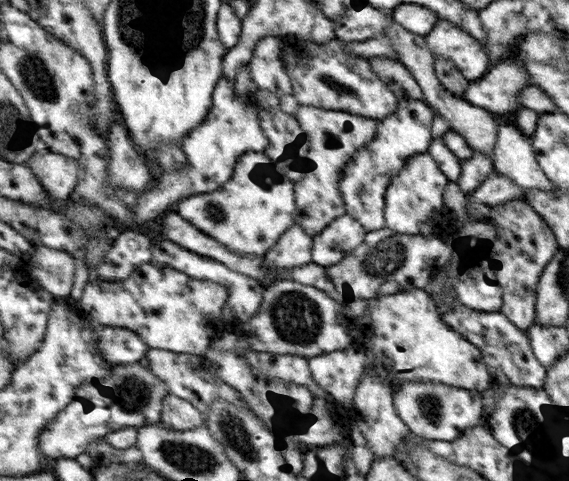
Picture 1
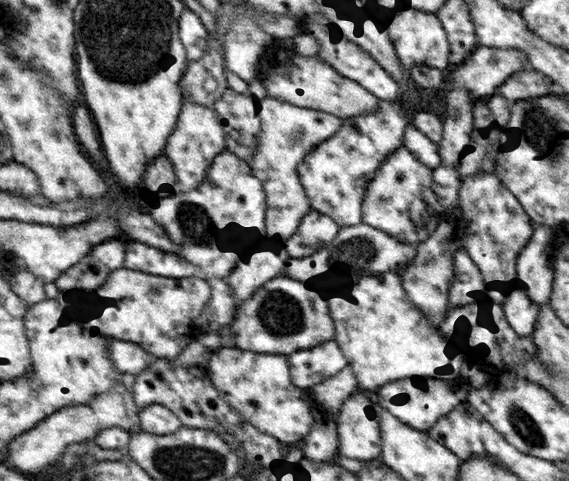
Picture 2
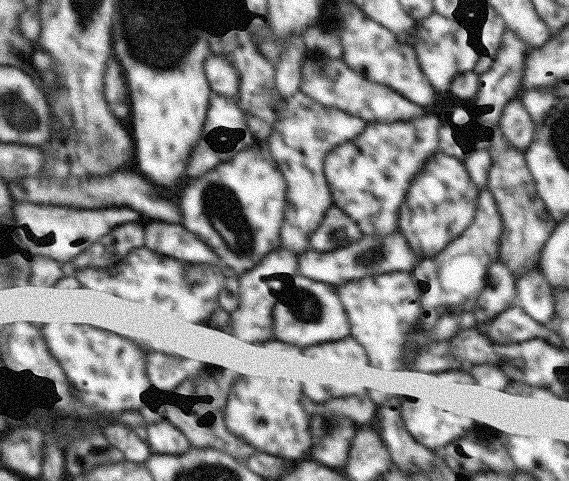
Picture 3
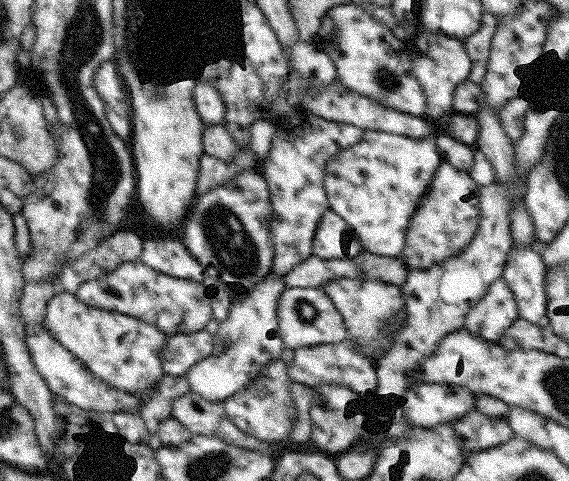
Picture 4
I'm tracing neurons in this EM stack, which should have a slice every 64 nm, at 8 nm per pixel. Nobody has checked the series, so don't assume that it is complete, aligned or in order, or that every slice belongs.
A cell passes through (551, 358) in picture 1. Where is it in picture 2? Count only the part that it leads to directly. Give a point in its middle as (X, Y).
(521, 313)

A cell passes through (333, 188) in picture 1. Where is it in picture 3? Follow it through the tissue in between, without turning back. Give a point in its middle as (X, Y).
(306, 131)

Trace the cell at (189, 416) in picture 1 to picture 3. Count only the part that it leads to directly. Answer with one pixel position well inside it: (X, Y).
(165, 438)

